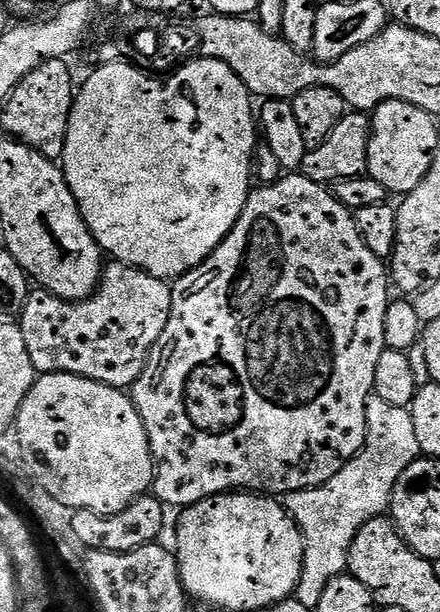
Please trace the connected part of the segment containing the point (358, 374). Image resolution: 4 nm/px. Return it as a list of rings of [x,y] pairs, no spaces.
[[[287,174],[275,184],[265,184],[256,187],[245,202],[245,210],[241,214],[241,218],[237,218],[233,230],[229,230],[229,234],[223,239],[221,246],[217,246],[217,250],[213,250],[211,257],[205,262],[201,262],[201,266],[197,266],[191,272],[187,272],[184,276],[180,276],[178,280],[174,281],[171,289],[173,306],[169,310],[169,322],[165,326],[165,330],[161,330],[161,338],[157,338],[151,355],[147,358],[147,365],[145,365],[142,374],[139,376],[139,381],[133,385],[129,392],[131,399],[135,402],[136,410],[141,414],[141,422],[145,426],[147,437],[149,438],[151,456],[155,460],[155,483],[153,485],[155,499],[160,500],[164,506],[171,507],[172,504],[175,510],[182,510],[190,508],[191,505],[197,502],[207,500],[210,496],[218,496],[224,492],[236,490],[246,490],[256,494],[279,494],[275,492],[286,494],[289,492],[300,492],[306,488],[320,488],[325,482],[329,482],[329,478],[333,478],[333,474],[340,472],[347,465],[347,461],[352,460],[363,449],[363,443],[365,442],[365,434],[367,433],[365,406],[367,405],[368,398],[375,391],[377,362],[387,348],[387,343],[385,342],[385,310],[389,303],[387,284],[389,288],[388,265],[377,254],[373,254],[373,250],[369,250],[369,246],[365,246],[365,242],[355,225],[355,217],[351,209],[344,206],[341,202],[337,202],[334,191],[328,190],[324,185],[313,182],[301,174]]]

